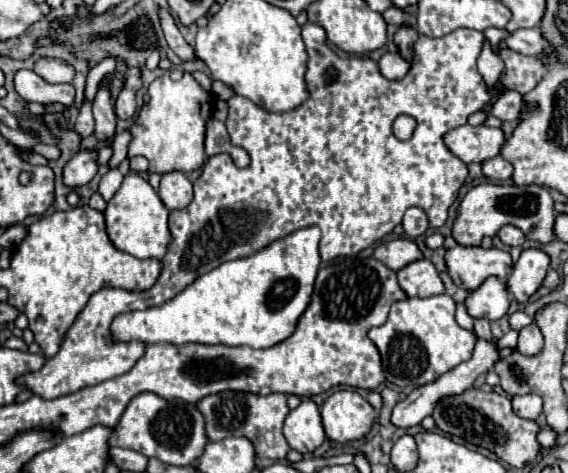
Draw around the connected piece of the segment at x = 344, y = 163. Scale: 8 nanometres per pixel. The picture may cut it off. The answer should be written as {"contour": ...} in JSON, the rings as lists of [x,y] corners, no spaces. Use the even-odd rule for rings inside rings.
{"contour":[[[306,23],[302,27],[302,39],[308,51],[308,71],[306,83],[310,99],[300,107],[286,113],[268,113],[254,105],[252,101],[234,95],[228,99],[226,127],[230,133],[230,143],[248,151],[250,165],[238,169],[228,153],[214,155],[206,161],[202,175],[194,183],[194,199],[188,207],[180,211],[170,211],[170,233],[172,243],[162,259],[162,273],[154,287],[148,291],[124,291],[124,289],[100,289],[90,297],[86,307],[76,317],[74,325],[68,329],[60,351],[46,361],[46,365],[30,375],[24,375],[20,383],[32,393],[44,399],[56,399],[72,395],[84,387],[102,383],[116,375],[124,375],[136,365],[136,359],[144,355],[146,343],[140,341],[114,341],[110,325],[120,313],[134,309],[148,309],[168,303],[184,287],[192,285],[196,277],[220,267],[220,263],[246,259],[256,251],[268,247],[268,243],[290,235],[302,227],[318,225],[322,231],[320,256],[322,261],[330,262],[336,257],[356,255],[388,233],[402,221],[408,207],[420,207],[426,211],[430,227],[438,229],[446,223],[450,205],[456,201],[460,187],[468,177],[468,167],[460,161],[448,147],[444,147],[444,135],[460,125],[468,123],[468,117],[484,109],[494,91],[504,93],[500,79],[490,89],[476,69],[476,61],[482,49],[484,35],[480,31],[456,29],[444,37],[432,39],[418,35],[412,45],[414,57],[410,71],[400,81],[390,81],[380,73],[374,59],[342,59],[326,43],[326,31],[318,23]],[[334,71],[334,79],[328,81],[328,73]],[[400,115],[410,115],[416,119],[416,129],[412,139],[400,141],[392,133],[392,123]]]}

